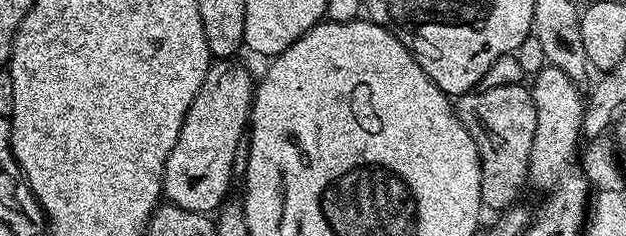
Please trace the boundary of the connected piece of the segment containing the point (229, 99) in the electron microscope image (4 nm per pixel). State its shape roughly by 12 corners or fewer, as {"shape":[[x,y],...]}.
{"shape":[[211,63],[168,154],[162,190],[213,213],[230,192],[255,77]]}

